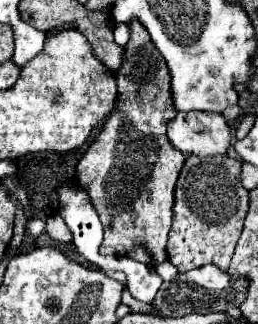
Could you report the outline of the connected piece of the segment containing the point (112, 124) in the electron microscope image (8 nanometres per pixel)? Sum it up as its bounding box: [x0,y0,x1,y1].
[76,21,186,265]

